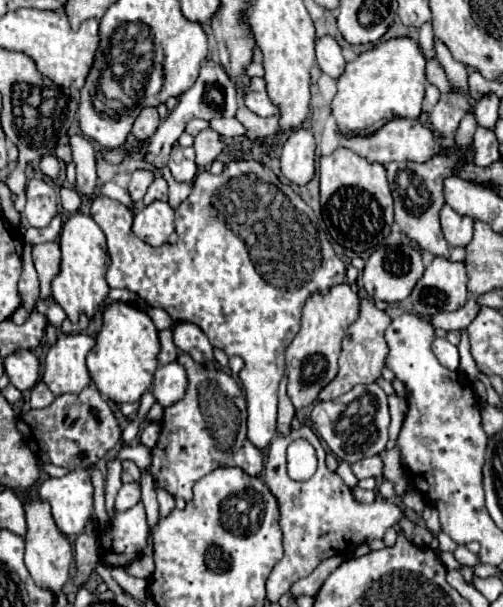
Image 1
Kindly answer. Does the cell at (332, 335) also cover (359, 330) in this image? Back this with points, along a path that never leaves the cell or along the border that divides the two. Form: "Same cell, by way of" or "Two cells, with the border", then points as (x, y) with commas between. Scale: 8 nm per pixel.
Two cells, with the border (322, 389), (328, 386), (329, 382), (332, 382), (335, 376), (337, 376), (338, 359), (342, 352), (344, 333), (359, 317), (360, 299)

